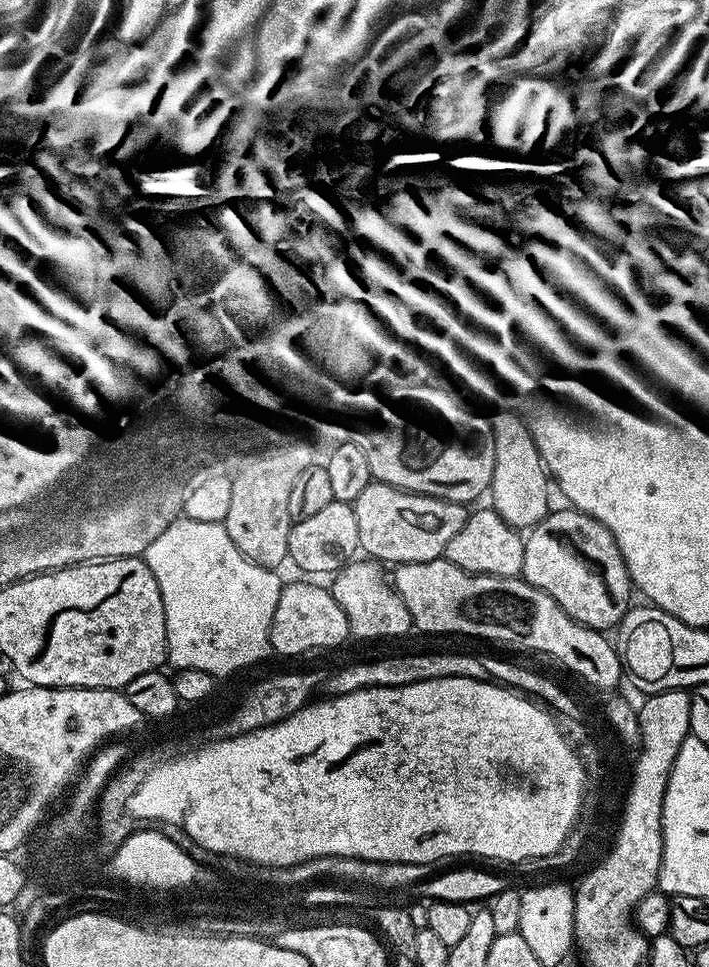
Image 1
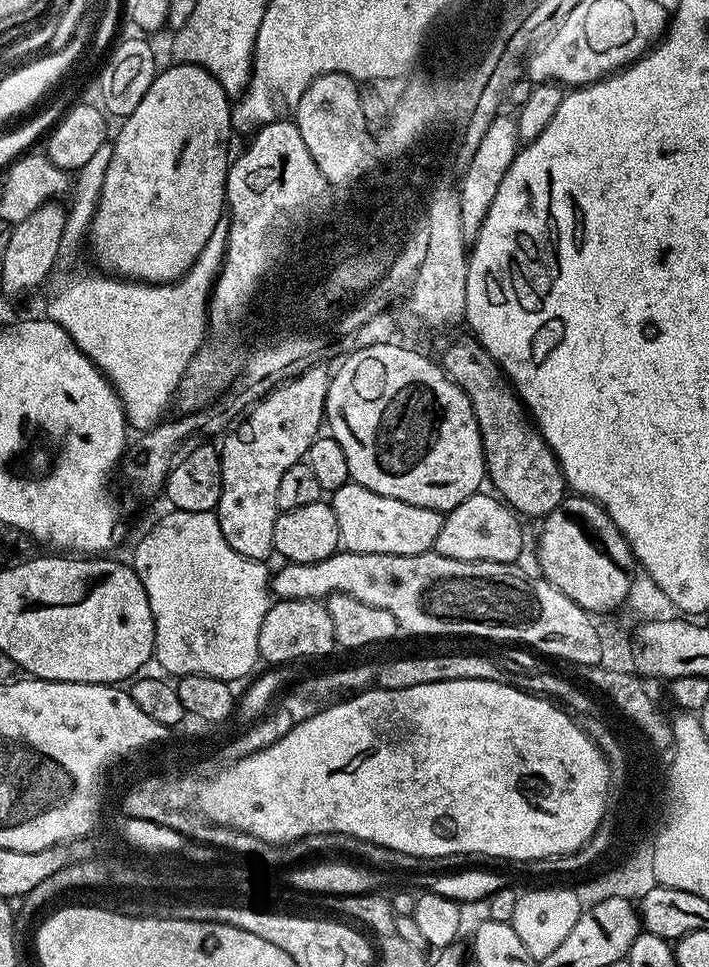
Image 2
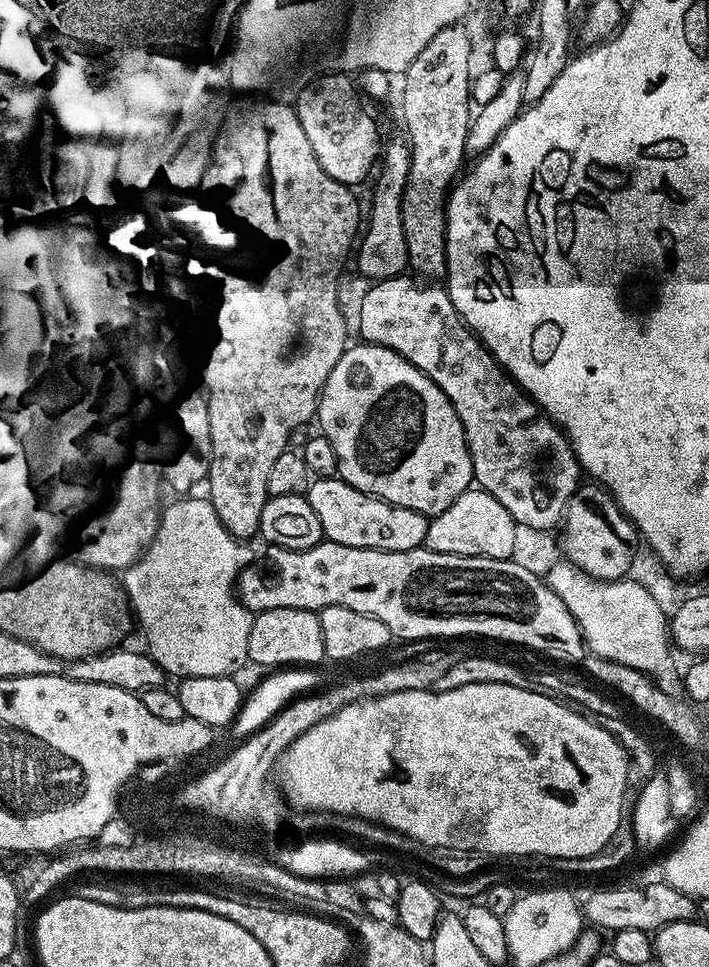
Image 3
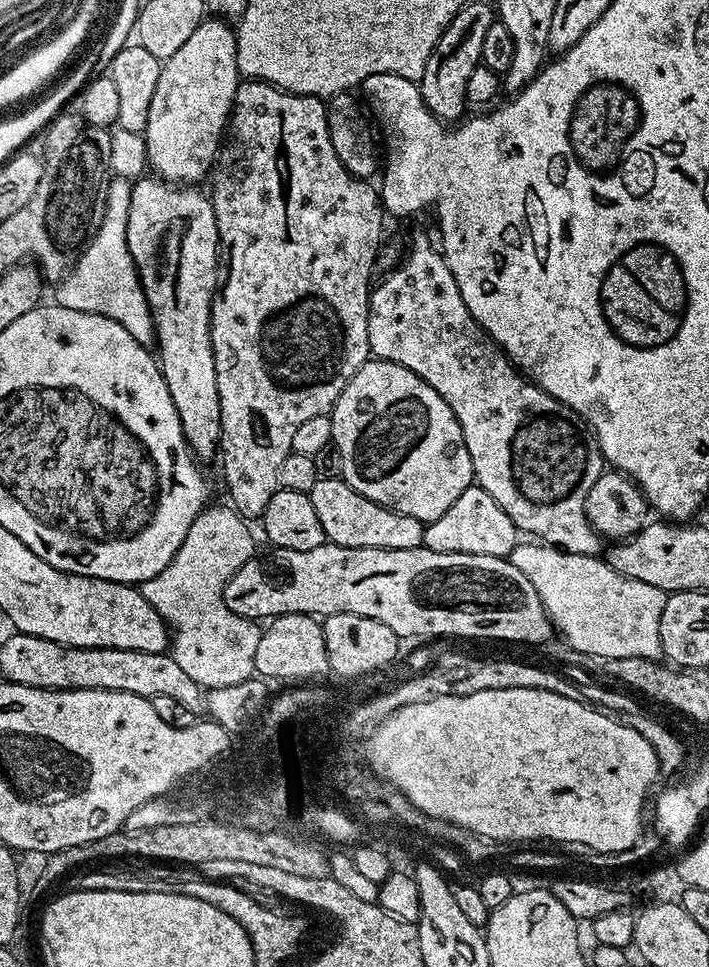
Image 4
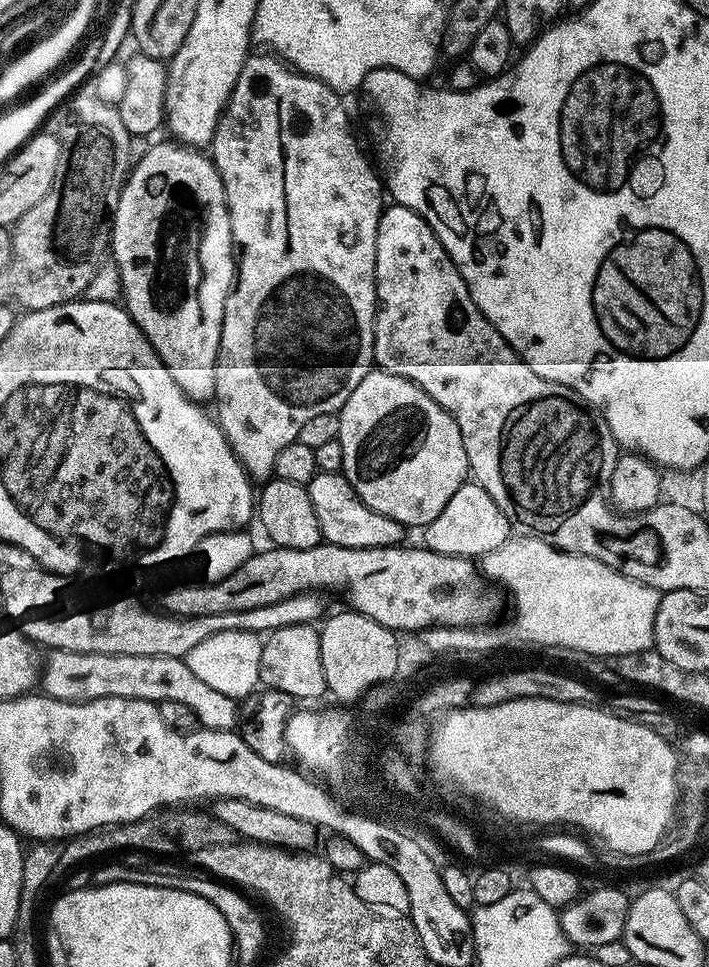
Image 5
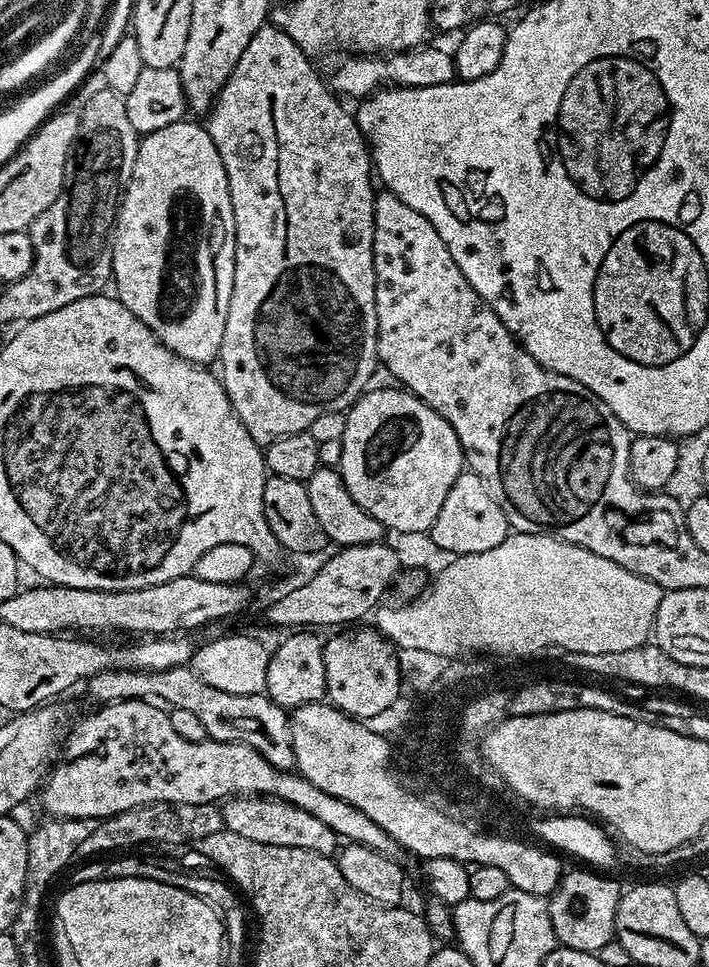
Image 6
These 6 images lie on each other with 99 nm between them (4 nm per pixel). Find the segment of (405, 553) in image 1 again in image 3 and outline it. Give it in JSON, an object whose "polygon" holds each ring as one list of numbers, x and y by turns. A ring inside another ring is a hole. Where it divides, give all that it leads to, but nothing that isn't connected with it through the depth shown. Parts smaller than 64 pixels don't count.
{"polygon":[[317,478,312,484,306,498,314,506,314,514,322,522,325,540,333,540,342,546,354,546,362,550,386,550,387,552,405,552,421,547,428,534,429,517,418,510,406,510,406,506,394,506,376,496,366,494,339,478]]}

